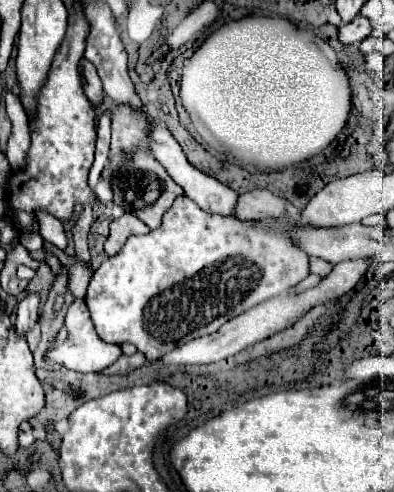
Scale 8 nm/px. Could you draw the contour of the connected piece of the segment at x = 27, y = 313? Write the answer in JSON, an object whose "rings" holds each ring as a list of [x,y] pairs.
{"rings":[[[36,292],[26,294],[26,298],[18,304],[18,310],[16,310],[18,334],[26,334],[38,322],[38,310],[40,310],[40,294]]]}

